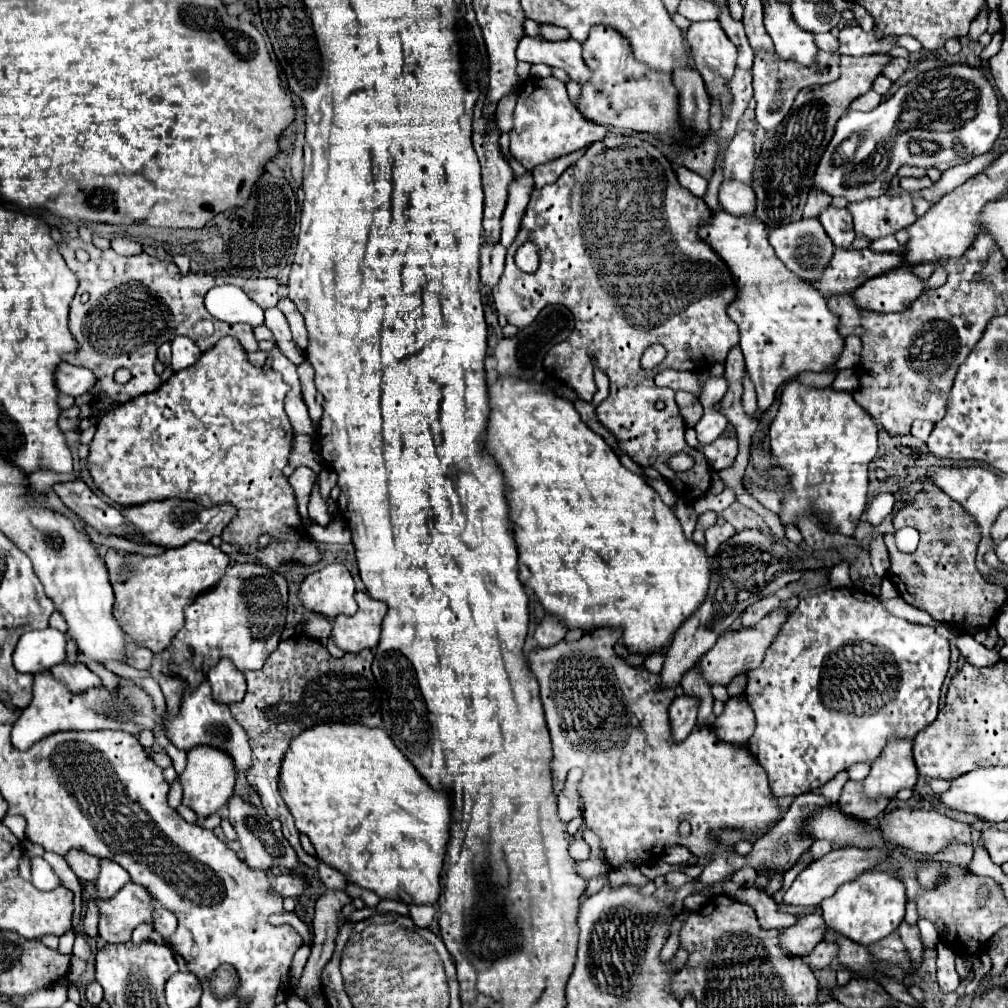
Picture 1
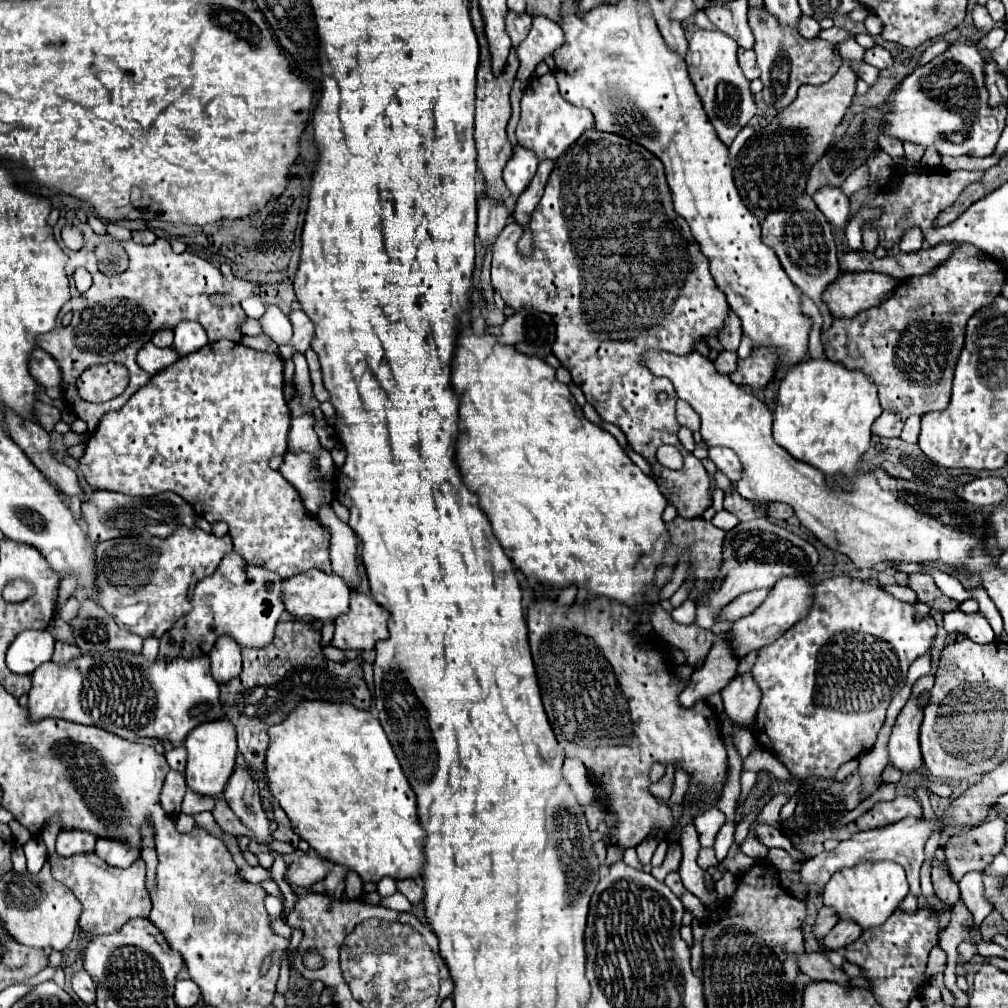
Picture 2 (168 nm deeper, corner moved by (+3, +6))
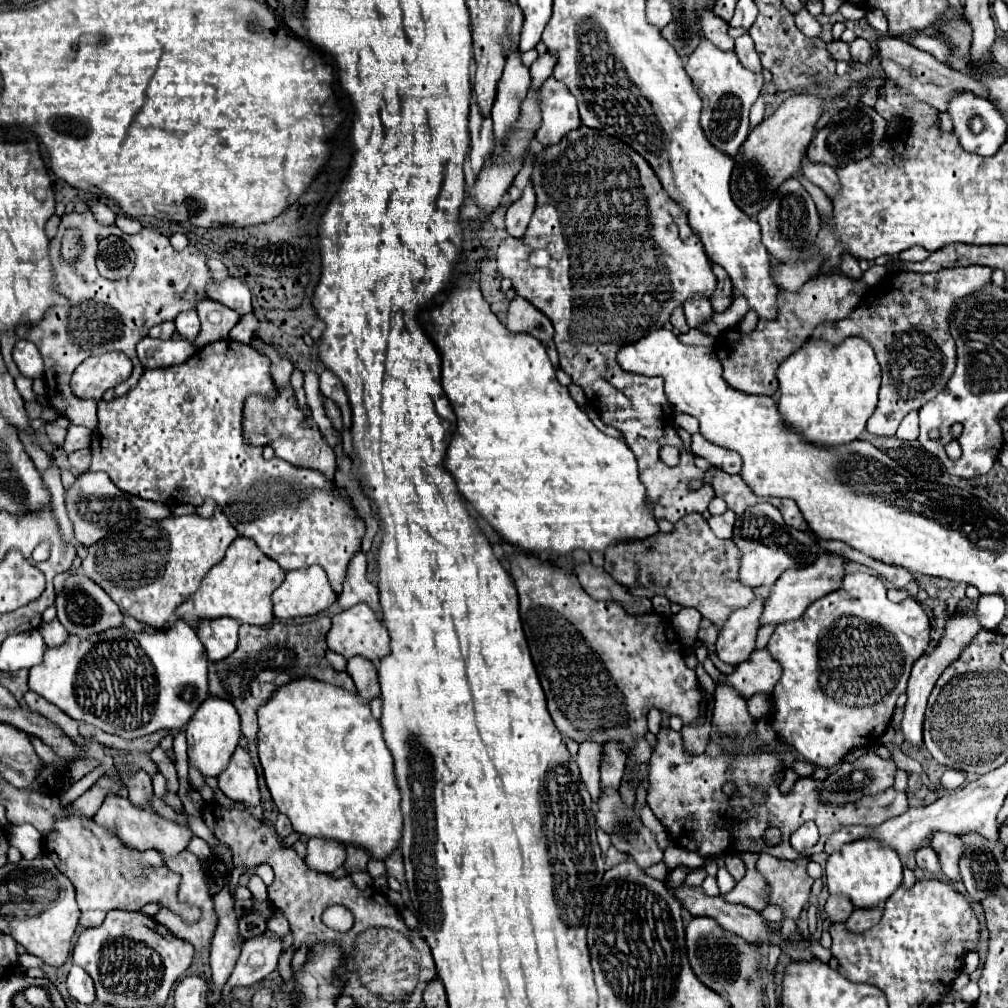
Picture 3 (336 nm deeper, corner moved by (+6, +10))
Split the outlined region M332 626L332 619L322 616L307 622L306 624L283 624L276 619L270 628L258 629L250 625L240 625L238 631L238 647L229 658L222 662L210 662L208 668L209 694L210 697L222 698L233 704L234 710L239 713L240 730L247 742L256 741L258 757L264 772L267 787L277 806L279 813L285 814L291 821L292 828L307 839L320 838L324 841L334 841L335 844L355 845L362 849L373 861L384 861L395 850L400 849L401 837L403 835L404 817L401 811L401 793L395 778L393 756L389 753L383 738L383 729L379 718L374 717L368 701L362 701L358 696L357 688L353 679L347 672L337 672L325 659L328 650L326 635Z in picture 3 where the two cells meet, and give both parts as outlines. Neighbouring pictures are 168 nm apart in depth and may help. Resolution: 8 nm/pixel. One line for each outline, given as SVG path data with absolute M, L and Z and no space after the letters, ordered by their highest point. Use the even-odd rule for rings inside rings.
M322 616L306 624L283 624L276 619L270 628L258 629L240 625L238 647L229 658L222 662L210 662L208 668L210 697L222 698L233 704L239 713L240 730L247 742L257 740L259 733L257 709L269 702L273 694L289 682L301 678L333 684L351 694L358 695L353 679L347 672L337 672L325 659L328 650L326 635L332 626L332 619Z
M301 678L300 681L289 682L281 686L276 694L273 694L269 702L257 709L259 733L256 740L258 757L264 772L267 787L277 806L279 813L285 814L291 821L292 828L307 839L320 838L324 841L334 841L335 844L355 845L362 849L373 861L384 861L395 850L400 849L401 837L403 835L404 817L401 811L401 793L395 778L393 756L389 753L383 738L383 729L379 718L374 717L368 701L362 701L361 697L351 694L333 684L314 681L313 678Z

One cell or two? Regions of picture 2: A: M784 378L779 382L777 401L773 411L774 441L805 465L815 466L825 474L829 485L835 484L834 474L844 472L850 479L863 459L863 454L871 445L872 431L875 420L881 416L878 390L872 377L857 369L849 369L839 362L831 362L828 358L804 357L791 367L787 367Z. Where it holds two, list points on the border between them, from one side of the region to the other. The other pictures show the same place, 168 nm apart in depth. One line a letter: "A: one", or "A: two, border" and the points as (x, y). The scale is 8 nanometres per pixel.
A: one

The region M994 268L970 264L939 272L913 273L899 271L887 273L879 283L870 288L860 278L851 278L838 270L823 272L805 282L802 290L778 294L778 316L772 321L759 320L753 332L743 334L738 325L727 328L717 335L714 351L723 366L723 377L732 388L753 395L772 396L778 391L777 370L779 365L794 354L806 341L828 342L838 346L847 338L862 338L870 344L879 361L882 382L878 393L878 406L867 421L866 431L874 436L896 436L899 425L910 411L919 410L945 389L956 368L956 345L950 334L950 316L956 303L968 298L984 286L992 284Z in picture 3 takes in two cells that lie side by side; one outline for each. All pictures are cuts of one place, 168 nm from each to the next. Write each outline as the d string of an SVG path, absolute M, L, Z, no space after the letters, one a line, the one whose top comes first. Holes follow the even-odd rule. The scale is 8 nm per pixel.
M970 264L939 272L913 273L899 271L887 273L879 283L863 296L862 301L848 314L847 318L822 322L814 327L808 342L828 342L838 346L847 338L862 338L870 344L879 361L882 382L878 393L878 406L867 421L866 431L874 436L896 436L899 425L910 411L919 410L945 389L947 381L956 368L956 345L950 334L950 316L956 309L956 303L968 298L984 286L992 284L994 268Z
M831 270L831 272L823 272L812 280L805 282L802 290L791 293L784 290L778 294L778 316L772 321L759 320L753 332L743 334L739 331L738 325L732 328L727 328L722 334L717 335L717 340L714 345L714 351L720 358L723 366L723 377L732 388L746 392L753 395L772 396L774 392L778 391L777 370L779 365L794 354L800 346L802 346L810 335L813 333L814 327L822 324L822 322L841 320L847 318L852 310L859 305L871 288L860 278L851 278L838 270Z

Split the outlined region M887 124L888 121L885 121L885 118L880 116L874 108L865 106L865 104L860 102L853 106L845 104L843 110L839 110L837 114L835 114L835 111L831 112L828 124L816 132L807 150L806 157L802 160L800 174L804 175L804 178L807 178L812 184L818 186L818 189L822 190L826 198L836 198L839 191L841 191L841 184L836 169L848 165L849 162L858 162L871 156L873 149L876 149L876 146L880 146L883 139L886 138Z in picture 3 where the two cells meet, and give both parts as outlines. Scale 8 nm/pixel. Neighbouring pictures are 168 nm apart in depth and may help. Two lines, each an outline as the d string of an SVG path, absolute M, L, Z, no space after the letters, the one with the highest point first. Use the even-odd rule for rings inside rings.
M858 103L855 105L845 104L843 110L831 112L828 124L816 132L809 146L806 158L814 164L822 164L837 169L848 165L849 162L858 162L871 156L873 149L880 146L886 138L886 125L888 121L880 116L874 108Z
M805 157L802 160L800 174L804 175L804 178L807 178L812 184L818 186L818 189L822 190L826 198L836 198L839 191L841 191L837 171L831 166L814 164Z

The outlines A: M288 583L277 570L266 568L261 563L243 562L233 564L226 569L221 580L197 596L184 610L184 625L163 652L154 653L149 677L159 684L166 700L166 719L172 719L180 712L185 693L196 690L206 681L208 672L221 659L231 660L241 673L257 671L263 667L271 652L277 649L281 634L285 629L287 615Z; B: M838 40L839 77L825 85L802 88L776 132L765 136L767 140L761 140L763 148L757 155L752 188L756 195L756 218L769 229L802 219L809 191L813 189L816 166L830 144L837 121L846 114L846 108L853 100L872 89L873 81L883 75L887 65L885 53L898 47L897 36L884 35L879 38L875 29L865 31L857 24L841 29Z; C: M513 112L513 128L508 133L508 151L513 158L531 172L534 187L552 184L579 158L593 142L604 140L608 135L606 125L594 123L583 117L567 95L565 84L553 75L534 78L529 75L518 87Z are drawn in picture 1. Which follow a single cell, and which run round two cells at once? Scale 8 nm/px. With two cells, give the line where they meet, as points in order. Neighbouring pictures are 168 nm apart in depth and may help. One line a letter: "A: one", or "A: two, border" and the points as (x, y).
A: one
B: two, border (884, 53), (860, 56), (840, 55)
C: two, border (586, 147), (583, 146), (554, 160), (540, 163), (530, 171)

